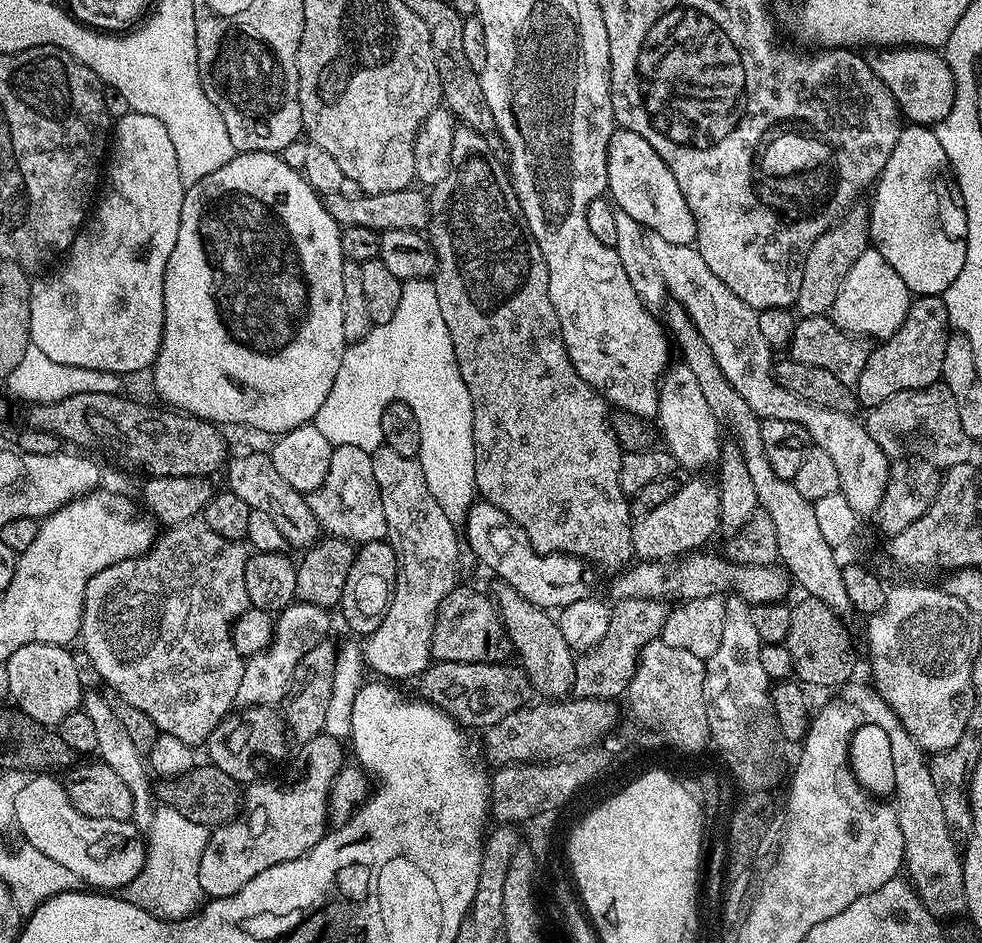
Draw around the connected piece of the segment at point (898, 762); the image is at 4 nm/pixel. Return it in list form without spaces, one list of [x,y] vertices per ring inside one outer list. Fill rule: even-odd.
[[[849,683],[843,689],[843,699],[851,704],[865,721],[882,726],[890,738],[896,787],[894,804],[898,826],[901,827],[902,838],[905,840],[904,864],[907,879],[933,916],[945,918],[944,916],[954,912],[963,913],[964,865],[958,848],[956,852],[957,841],[946,826],[946,817],[942,815],[942,801],[938,799],[934,778],[930,778],[929,757],[924,749],[913,742],[912,735],[902,727],[892,707],[881,698],[875,687],[867,683],[856,683]]]

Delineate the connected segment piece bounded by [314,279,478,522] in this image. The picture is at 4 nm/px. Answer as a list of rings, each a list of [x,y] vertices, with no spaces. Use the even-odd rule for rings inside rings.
[[[431,279],[426,280],[406,280],[402,286],[402,302],[398,302],[398,310],[394,313],[394,318],[390,318],[388,324],[373,327],[372,331],[364,335],[364,339],[349,343],[342,354],[342,366],[338,366],[338,378],[334,378],[334,386],[330,386],[330,394],[326,394],[326,402],[322,402],[322,410],[318,410],[314,421],[318,430],[326,437],[326,442],[334,446],[345,444],[346,446],[358,446],[368,453],[373,453],[382,444],[382,416],[388,404],[396,401],[405,403],[414,412],[418,420],[418,430],[421,432],[421,446],[418,459],[422,470],[426,474],[426,486],[430,486],[430,494],[442,506],[442,510],[454,522],[463,521],[468,514],[468,509],[477,499],[476,491],[476,459],[474,458],[474,430],[472,429],[472,399],[470,390],[466,390],[466,382],[462,382],[462,374],[458,370],[458,362],[454,358],[454,346],[450,342],[450,330],[446,330],[446,322],[442,318],[442,310],[438,306],[438,294],[435,283]]]

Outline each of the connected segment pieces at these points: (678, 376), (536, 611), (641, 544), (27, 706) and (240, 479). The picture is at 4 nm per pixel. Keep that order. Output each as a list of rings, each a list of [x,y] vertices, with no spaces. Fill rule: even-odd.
[[[682,362],[673,363],[664,373],[658,385],[658,393],[660,401],[656,407],[655,419],[662,433],[662,440],[665,440],[663,443],[666,445],[666,451],[675,458],[677,465],[681,469],[715,465],[720,459],[722,429],[714,418],[698,381],[690,371],[690,366]]]
[[[504,581],[495,583],[493,601],[500,616],[501,627],[505,631],[511,647],[516,648],[520,667],[527,674],[532,688],[544,698],[564,698],[572,691],[572,675],[576,665],[572,648],[562,638],[562,630],[547,611],[526,600],[512,586]]]
[[[711,479],[688,480],[662,506],[632,525],[632,551],[641,561],[666,561],[703,549],[720,526],[718,490]]]
[[[31,644],[15,650],[6,663],[8,670],[8,692],[17,709],[23,715],[34,718],[34,722],[45,726],[59,726],[68,714],[82,704],[82,689],[78,682],[78,666],[74,666],[72,652],[63,644]]]
[[[267,451],[235,456],[226,464],[227,491],[238,494],[238,498],[242,498],[242,502],[246,502],[246,506],[250,506],[252,510],[266,510],[266,514],[270,514],[270,519],[278,526],[278,530],[282,530],[293,549],[296,547],[300,548],[299,550],[307,550],[321,539],[322,529],[314,518],[314,512],[310,510],[307,495],[294,490],[294,486],[290,486],[290,482],[286,482],[282,474],[274,470],[274,462]]]

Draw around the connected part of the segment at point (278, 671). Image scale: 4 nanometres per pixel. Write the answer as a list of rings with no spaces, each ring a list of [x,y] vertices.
[[[293,602],[279,613],[274,620],[272,641],[258,654],[247,657],[242,682],[238,686],[236,704],[245,708],[279,705],[292,684],[292,675],[298,662],[302,662],[302,658],[306,658],[306,654],[310,654],[314,646],[329,639],[328,627],[332,620],[328,615],[317,604],[303,602]]]

